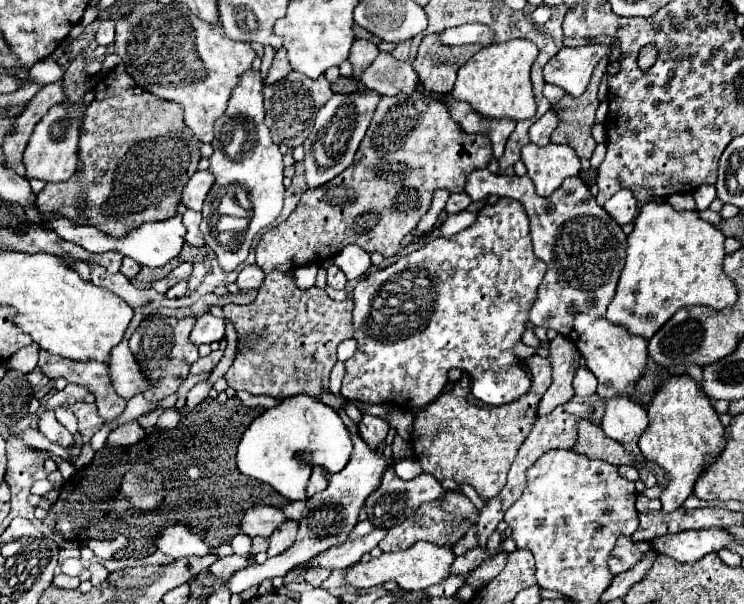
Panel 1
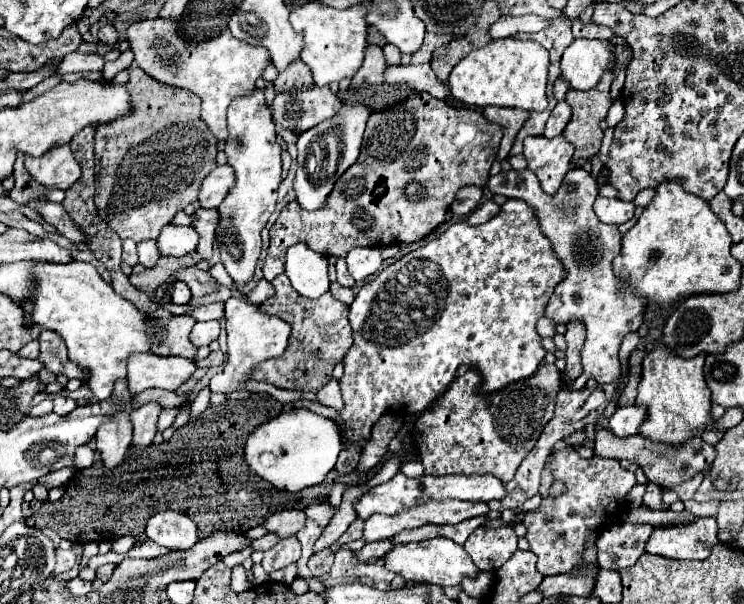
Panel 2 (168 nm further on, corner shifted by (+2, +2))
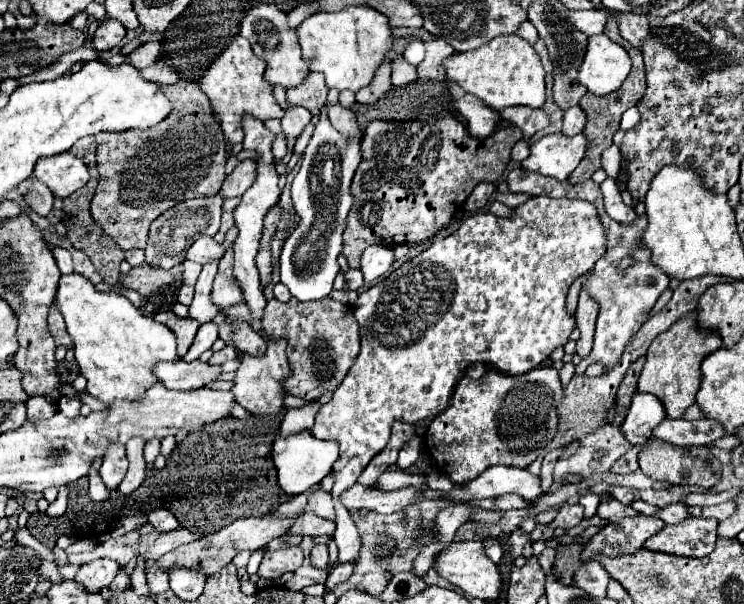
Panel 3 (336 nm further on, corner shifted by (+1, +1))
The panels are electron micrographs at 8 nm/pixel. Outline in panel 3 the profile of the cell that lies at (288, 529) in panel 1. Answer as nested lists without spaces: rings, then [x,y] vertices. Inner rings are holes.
[[[288,547],[284,551],[266,551],[258,569],[262,579],[278,579],[288,571],[296,571],[304,561],[300,547]]]

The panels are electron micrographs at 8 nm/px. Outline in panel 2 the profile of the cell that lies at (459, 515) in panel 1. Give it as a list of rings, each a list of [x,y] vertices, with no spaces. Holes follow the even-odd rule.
[[[379,540],[379,542],[371,542],[365,544],[359,552],[357,552],[357,560],[359,562],[367,562],[369,558],[381,558],[387,550],[391,550],[395,544],[391,540]]]

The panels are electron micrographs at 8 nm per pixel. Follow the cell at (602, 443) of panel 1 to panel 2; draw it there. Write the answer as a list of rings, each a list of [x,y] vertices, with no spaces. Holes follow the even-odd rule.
[[[597,428],[593,454],[601,456],[601,458],[613,458],[613,460],[627,458],[627,460],[631,460],[643,468],[649,482],[653,482],[661,488],[673,488],[675,484],[681,484],[681,482],[693,478],[695,474],[703,472],[707,468],[707,464],[711,464],[711,460],[715,458],[715,448],[711,444],[703,442],[701,438],[695,438],[691,442],[683,444],[683,448],[667,448],[665,444],[651,444],[649,440],[643,440],[641,436],[619,438],[611,430]]]

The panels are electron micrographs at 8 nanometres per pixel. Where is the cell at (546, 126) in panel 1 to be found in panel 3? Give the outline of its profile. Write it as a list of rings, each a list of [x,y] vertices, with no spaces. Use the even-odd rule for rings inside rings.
[[[570,107],[564,111],[564,127],[562,127],[562,133],[564,135],[578,135],[584,131],[588,119],[586,119],[586,113],[580,109],[580,107]]]

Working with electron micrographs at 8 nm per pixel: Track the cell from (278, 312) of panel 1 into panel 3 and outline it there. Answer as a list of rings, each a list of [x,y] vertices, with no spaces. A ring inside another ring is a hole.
[[[292,297],[288,303],[272,299],[264,309],[262,329],[272,341],[286,337],[286,355],[292,375],[284,385],[290,395],[302,397],[306,401],[316,401],[326,391],[334,391],[348,375],[360,353],[358,321],[354,319],[354,313],[348,305],[334,301],[332,297],[318,301],[298,301]]]

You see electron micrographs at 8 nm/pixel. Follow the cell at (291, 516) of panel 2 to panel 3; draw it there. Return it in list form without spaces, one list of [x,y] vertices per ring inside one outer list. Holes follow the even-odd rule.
[[[304,513],[300,519],[296,519],[296,523],[292,525],[292,529],[288,533],[292,535],[324,535],[324,537],[332,537],[336,531],[336,521],[330,519],[322,519],[314,513]]]

